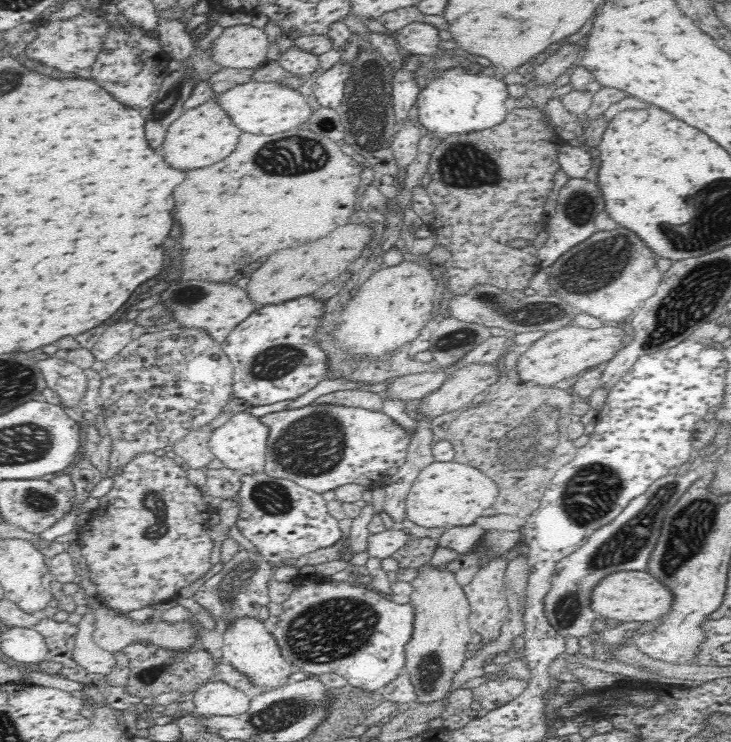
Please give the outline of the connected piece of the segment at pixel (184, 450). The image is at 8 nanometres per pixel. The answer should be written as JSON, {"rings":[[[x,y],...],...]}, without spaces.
{"rings":[[[208,424],[190,430],[186,436],[174,442],[173,455],[180,456],[189,468],[205,469],[207,464],[216,458],[208,446],[213,430]]]}

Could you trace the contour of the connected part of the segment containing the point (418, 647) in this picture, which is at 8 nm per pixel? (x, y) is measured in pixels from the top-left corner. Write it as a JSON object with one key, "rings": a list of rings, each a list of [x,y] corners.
{"rings":[[[429,563],[422,564],[417,577],[412,580],[411,605],[414,609],[413,631],[410,640],[405,644],[405,667],[410,682],[416,693],[415,704],[442,701],[450,692],[450,684],[454,674],[462,668],[466,660],[466,650],[471,646],[473,630],[469,625],[470,605],[463,588],[458,585],[454,573],[446,567],[433,567]]]}

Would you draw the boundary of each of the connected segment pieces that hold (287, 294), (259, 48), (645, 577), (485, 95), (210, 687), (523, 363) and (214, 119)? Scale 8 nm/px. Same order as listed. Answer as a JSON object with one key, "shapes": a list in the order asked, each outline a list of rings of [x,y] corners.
{"shapes":[[[[366,222],[366,224],[346,224],[344,226],[340,226],[339,228],[336,228],[333,232],[330,232],[326,236],[326,238],[320,238],[320,240],[316,240],[316,242],[310,242],[310,244],[304,244],[304,246],[298,246],[298,248],[286,248],[286,250],[280,250],[278,254],[272,254],[272,256],[268,256],[268,260],[250,276],[250,280],[248,280],[248,286],[246,286],[246,292],[248,292],[248,296],[250,296],[250,300],[252,302],[256,302],[258,306],[268,306],[268,304],[282,304],[282,302],[286,302],[286,300],[294,300],[294,298],[298,298],[298,296],[308,296],[308,294],[312,294],[314,290],[318,290],[322,284],[326,284],[328,280],[332,280],[332,278],[336,278],[336,276],[340,276],[348,266],[350,266],[350,262],[354,262],[356,259],[359,258],[360,252],[363,252],[364,249],[366,249],[369,246],[369,243],[371,242],[372,236],[374,234],[373,228],[371,228],[370,225],[367,225],[367,223],[372,222]]],[[[246,24],[224,28],[211,43],[211,57],[224,68],[255,69],[268,54],[264,30]]],[[[647,570],[613,572],[605,576],[592,589],[591,609],[614,622],[648,622],[670,612],[673,594]]],[[[460,66],[453,69],[447,69],[440,72],[440,76],[434,76],[427,82],[427,86],[423,88],[416,98],[416,106],[418,107],[418,120],[430,132],[438,134],[439,138],[446,138],[452,134],[464,134],[466,132],[478,132],[492,128],[496,124],[500,124],[506,118],[506,104],[504,100],[508,98],[506,92],[506,84],[502,80],[484,76],[484,74],[470,74]]],[[[223,681],[208,682],[193,690],[196,715],[203,717],[237,716],[249,710],[251,699],[244,691]]],[[[605,323],[598,330],[577,325],[566,325],[555,331],[546,333],[542,338],[529,345],[516,362],[516,372],[521,382],[553,386],[560,380],[580,376],[592,367],[608,362],[624,346],[624,332],[620,328],[612,328],[613,323]]],[[[206,102],[198,108],[192,108],[184,112],[170,128],[164,140],[166,150],[162,150],[162,158],[176,170],[194,170],[194,168],[206,168],[210,164],[216,164],[218,160],[230,156],[230,152],[236,148],[240,138],[240,130],[228,120],[224,110],[216,102]]]]}

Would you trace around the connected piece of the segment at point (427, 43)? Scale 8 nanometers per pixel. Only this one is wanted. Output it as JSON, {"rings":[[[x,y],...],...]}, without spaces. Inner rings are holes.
{"rings":[[[411,22],[394,34],[397,45],[406,49],[409,54],[438,54],[438,45],[442,41],[438,28],[424,22]]]}

